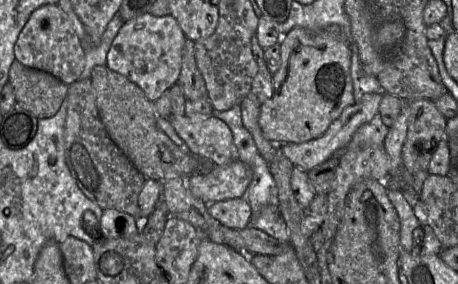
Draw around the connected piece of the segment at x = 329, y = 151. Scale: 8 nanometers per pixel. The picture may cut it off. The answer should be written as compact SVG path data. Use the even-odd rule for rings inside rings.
M366 93L359 102L347 106L340 116L335 119L324 132L324 134L316 139L303 143L285 143L280 145L284 156L301 170L308 172L317 165L327 161L332 156L339 156L346 149L356 130L363 124L372 120L379 113L379 103L383 93Z

